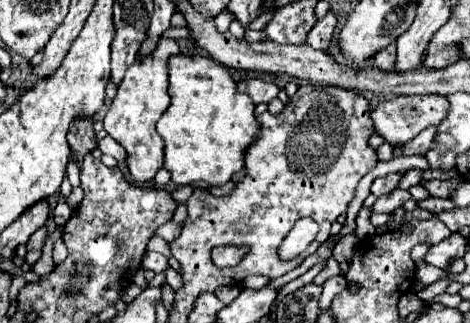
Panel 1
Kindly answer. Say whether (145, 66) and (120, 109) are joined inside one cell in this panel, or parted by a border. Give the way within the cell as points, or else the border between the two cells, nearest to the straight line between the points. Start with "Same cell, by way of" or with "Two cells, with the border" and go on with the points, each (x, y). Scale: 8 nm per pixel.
Same cell, by way of (126, 108)

